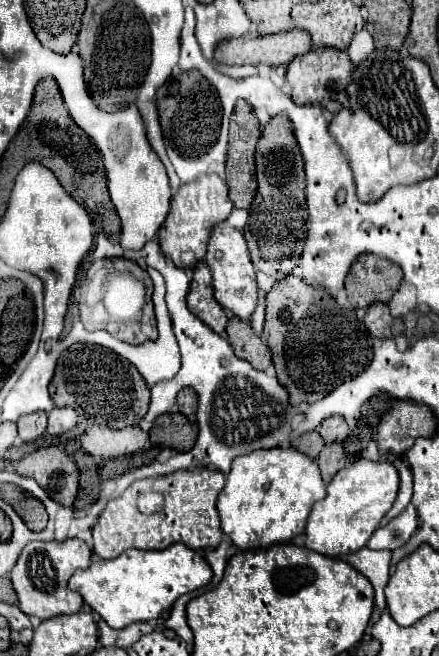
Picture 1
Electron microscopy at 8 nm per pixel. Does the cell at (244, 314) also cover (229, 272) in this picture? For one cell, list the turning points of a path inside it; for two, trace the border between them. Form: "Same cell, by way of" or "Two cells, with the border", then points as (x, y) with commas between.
Same cell, by way of (240, 306)

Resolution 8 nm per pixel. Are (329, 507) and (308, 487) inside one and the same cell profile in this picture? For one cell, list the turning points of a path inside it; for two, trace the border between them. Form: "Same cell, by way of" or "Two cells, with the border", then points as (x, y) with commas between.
Two cells, with the border (305, 533), (310, 512), (316, 502), (326, 497), (327, 485)

